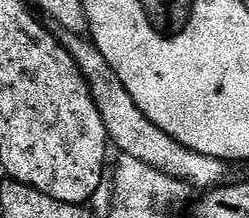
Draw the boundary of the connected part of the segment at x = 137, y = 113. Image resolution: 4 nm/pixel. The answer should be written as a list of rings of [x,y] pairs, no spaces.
[[[91,41],[73,42],[76,43],[71,43],[72,55],[90,88],[94,104],[102,116],[102,124],[106,124],[109,143],[115,149],[117,146],[120,154],[134,156],[134,160],[142,160],[142,164],[150,164],[150,168],[158,168],[158,172],[177,178],[190,188],[196,189],[197,186],[200,192],[215,191],[221,185],[219,182],[227,176],[230,170],[229,163],[214,156],[202,156],[202,152],[194,152],[178,144],[178,140],[174,140],[162,128],[158,128],[158,124],[154,124],[144,115],[142,108],[134,104],[134,96],[126,92],[126,84],[118,80],[114,68],[106,64],[106,56],[102,56],[102,52],[98,52],[98,48],[92,45]]]

